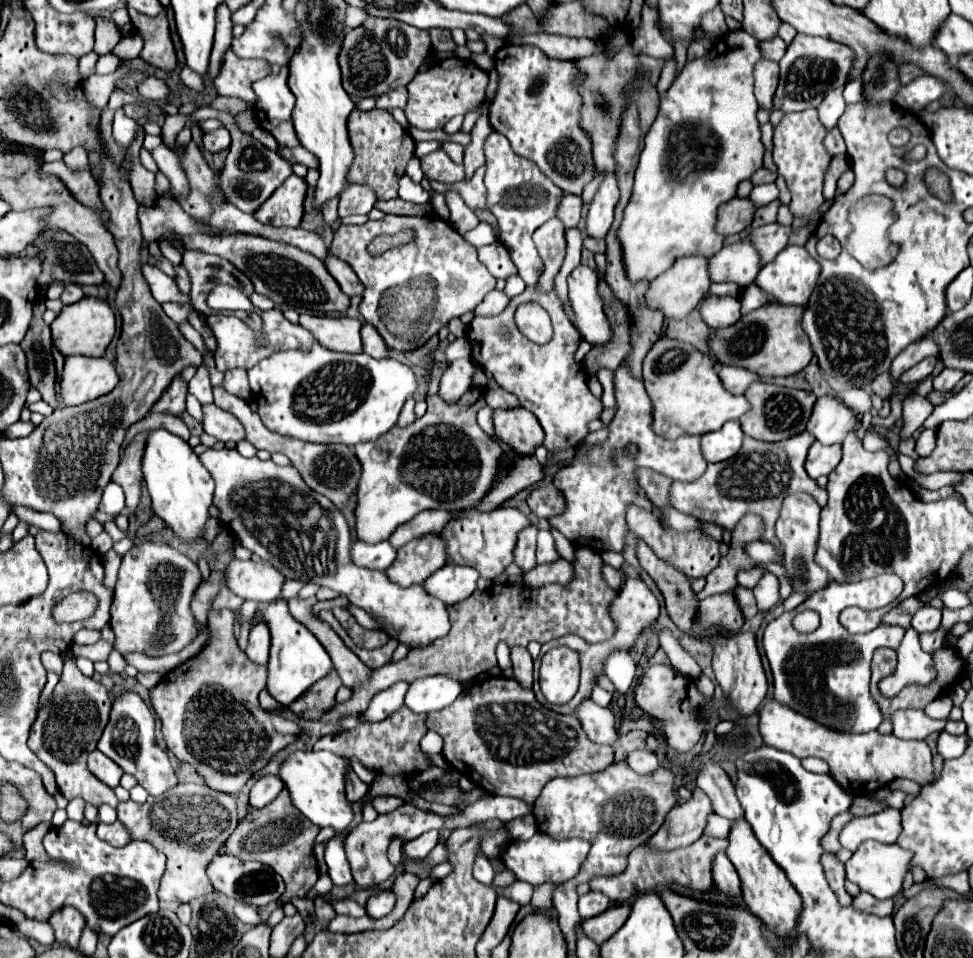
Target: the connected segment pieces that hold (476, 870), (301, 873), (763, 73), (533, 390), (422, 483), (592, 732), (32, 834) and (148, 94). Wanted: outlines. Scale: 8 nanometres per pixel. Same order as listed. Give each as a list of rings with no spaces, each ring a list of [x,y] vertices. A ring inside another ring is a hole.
[[[477,856],[475,858],[475,864],[473,864],[473,876],[483,882],[485,886],[491,886],[493,884],[493,878],[495,878],[495,872],[489,864],[489,858],[487,856]]]
[[[287,788],[281,790],[281,794],[267,804],[265,808],[257,810],[253,806],[247,806],[247,814],[243,820],[239,820],[235,832],[227,838],[221,852],[237,856],[241,860],[257,860],[263,864],[269,864],[285,882],[285,892],[277,900],[279,904],[289,902],[291,898],[305,898],[307,892],[315,886],[319,878],[317,860],[313,854],[313,842],[319,834],[319,826],[313,826],[307,816],[303,816],[289,798]]]
[[[759,60],[755,64],[755,98],[761,108],[773,108],[773,94],[779,80],[779,64],[771,60]]]
[[[527,286],[525,292],[513,298],[507,308],[491,318],[473,318],[467,334],[471,342],[471,356],[473,360],[493,378],[501,388],[515,394],[521,400],[521,406],[531,410],[539,424],[545,430],[545,448],[551,452],[575,448],[585,436],[589,434],[587,424],[599,418],[603,410],[601,400],[595,398],[587,388],[587,374],[581,364],[573,360],[573,354],[581,342],[581,334],[569,322],[561,300],[555,292],[551,294],[537,294],[535,286]],[[523,302],[537,302],[547,310],[553,324],[553,338],[547,344],[535,344],[527,340],[515,326],[513,314],[519,304]],[[507,330],[507,336],[501,334]]]
[[[471,388],[453,404],[447,404],[439,394],[427,394],[425,400],[427,412],[423,418],[415,420],[405,428],[395,426],[391,428],[391,432],[387,432],[387,436],[381,436],[375,442],[363,442],[355,446],[355,456],[361,462],[361,478],[355,492],[355,530],[357,540],[363,540],[365,544],[377,544],[387,540],[399,524],[411,520],[417,512],[423,512],[427,508],[455,512],[479,506],[487,492],[493,488],[495,478],[499,476],[499,460],[503,456],[503,448],[495,440],[491,440],[475,420],[477,412],[485,406],[483,388],[481,396],[479,388]]]
[[[585,700],[577,714],[575,714],[583,730],[587,732],[591,742],[597,744],[613,744],[617,740],[617,730],[615,730],[615,714],[609,708],[597,706],[593,700]]]
[[[41,823],[39,826],[25,833],[23,838],[23,846],[25,846],[25,859],[29,862],[47,862],[47,853],[44,849],[42,840],[48,830],[52,828],[50,823]]]
[[[145,78],[143,82],[137,84],[137,92],[143,100],[149,100],[149,102],[167,102],[167,98],[171,98],[171,90],[169,86],[159,80],[159,78]]]

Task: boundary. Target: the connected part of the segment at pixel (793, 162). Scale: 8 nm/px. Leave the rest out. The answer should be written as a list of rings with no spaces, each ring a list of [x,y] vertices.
[[[813,108],[795,114],[785,114],[781,122],[773,128],[773,162],[777,166],[777,174],[785,178],[787,188],[791,190],[789,210],[793,216],[803,218],[807,226],[817,224],[821,220],[819,208],[825,204],[823,180],[831,164],[831,156],[823,146],[825,136],[827,128],[821,124],[819,114]]]

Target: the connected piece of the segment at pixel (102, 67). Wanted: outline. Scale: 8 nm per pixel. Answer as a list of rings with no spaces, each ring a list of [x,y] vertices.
[[[105,54],[99,58],[95,72],[97,74],[111,74],[117,70],[117,66],[119,66],[119,58],[115,54]]]

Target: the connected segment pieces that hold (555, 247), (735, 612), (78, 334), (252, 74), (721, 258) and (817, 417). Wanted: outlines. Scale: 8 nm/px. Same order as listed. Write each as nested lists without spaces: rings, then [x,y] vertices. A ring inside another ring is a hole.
[[[551,218],[547,224],[535,230],[533,242],[541,254],[541,260],[545,264],[537,284],[539,292],[549,292],[553,288],[553,278],[559,272],[563,258],[565,258],[565,228],[559,218]]]
[[[733,592],[727,594],[715,594],[705,600],[701,600],[699,608],[699,618],[695,622],[695,632],[699,636],[707,636],[711,630],[729,630],[737,632],[743,628],[743,614],[737,604],[737,598]]]
[[[83,298],[71,306],[63,306],[51,324],[51,338],[63,356],[103,356],[115,334],[115,314],[105,300]]]
[[[227,48],[221,60],[221,70],[213,82],[217,92],[223,96],[243,98],[253,106],[255,94],[251,84],[255,80],[259,80],[259,60],[241,60],[233,54],[231,48]]]
[[[735,242],[713,254],[707,260],[707,270],[713,282],[737,282],[747,286],[759,272],[759,254],[751,242]]]
[[[825,394],[817,398],[813,406],[813,414],[807,422],[807,430],[821,444],[843,442],[847,432],[857,428],[857,420],[853,410],[849,410],[837,396]]]

